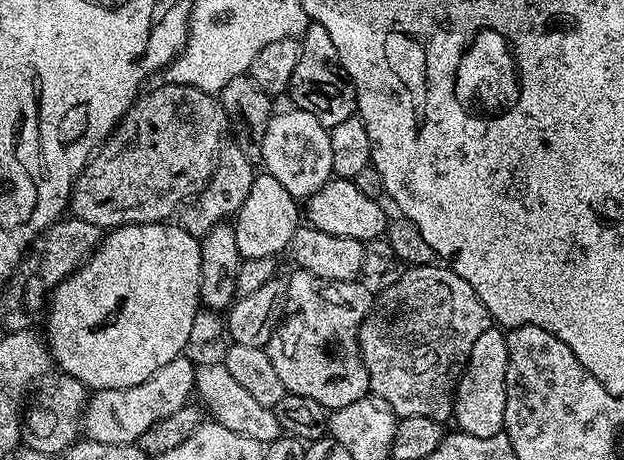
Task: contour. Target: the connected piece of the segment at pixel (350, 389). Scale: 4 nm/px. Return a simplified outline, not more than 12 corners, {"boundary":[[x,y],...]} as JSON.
{"boundary":[[302,270],[266,352],[328,410],[371,392],[359,328],[373,292]]}

